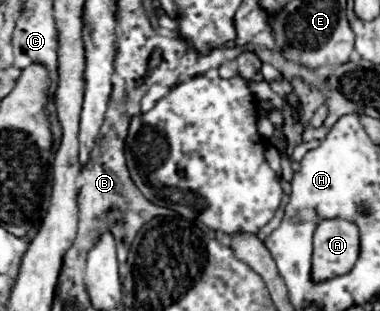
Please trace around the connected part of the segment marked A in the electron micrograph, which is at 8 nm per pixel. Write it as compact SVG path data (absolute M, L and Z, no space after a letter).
M328 219L316 227L312 277L324 281L348 273L360 255L358 227L344 219Z

